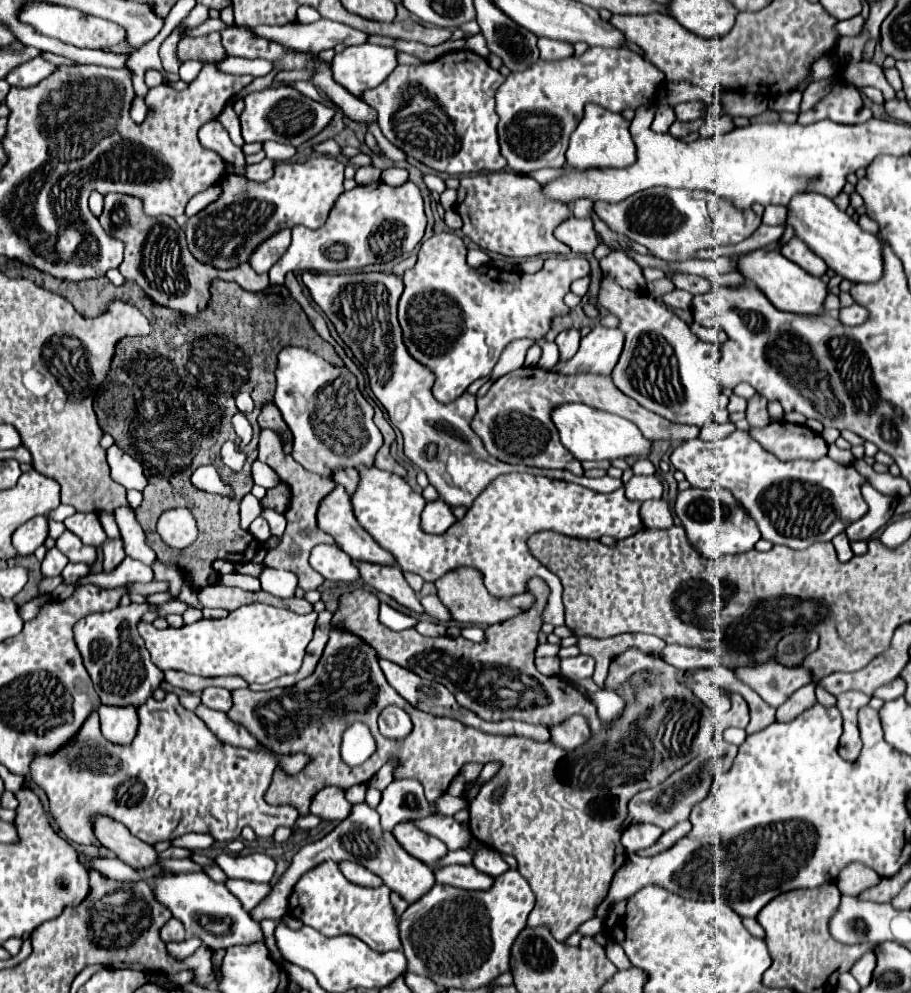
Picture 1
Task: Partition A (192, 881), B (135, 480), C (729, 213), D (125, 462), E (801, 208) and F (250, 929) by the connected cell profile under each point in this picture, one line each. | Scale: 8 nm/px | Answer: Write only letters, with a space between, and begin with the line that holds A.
A F
B D
C
E

